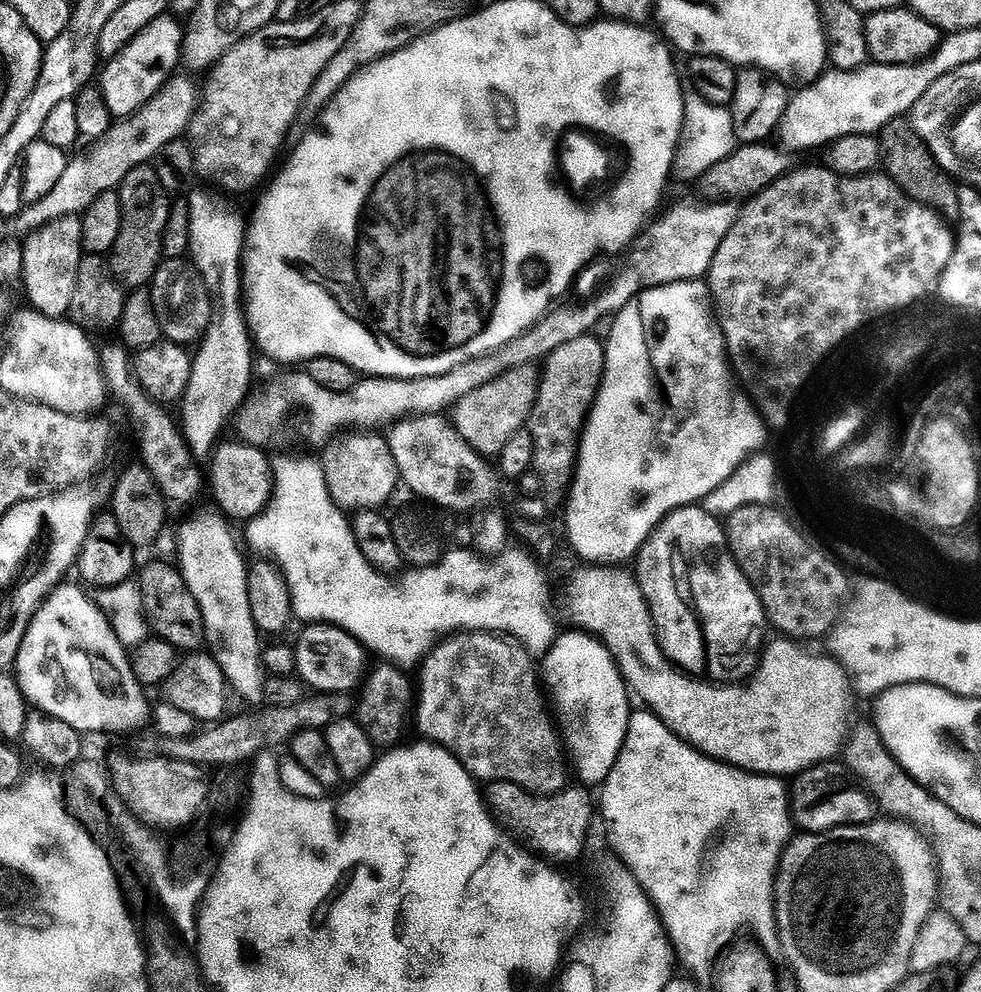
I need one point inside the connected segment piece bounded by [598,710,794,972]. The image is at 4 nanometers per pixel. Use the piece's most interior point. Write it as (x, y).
(661, 788)

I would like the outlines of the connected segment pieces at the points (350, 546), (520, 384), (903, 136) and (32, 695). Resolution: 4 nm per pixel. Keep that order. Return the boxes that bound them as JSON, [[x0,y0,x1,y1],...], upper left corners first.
[[247,460,460,670],[454,364,542,458],[878,117,959,214],[14,587,144,734]]

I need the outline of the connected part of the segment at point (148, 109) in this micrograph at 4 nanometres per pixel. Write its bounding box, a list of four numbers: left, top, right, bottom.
[27,78,198,225]

